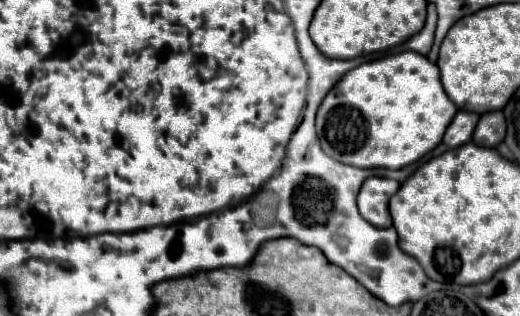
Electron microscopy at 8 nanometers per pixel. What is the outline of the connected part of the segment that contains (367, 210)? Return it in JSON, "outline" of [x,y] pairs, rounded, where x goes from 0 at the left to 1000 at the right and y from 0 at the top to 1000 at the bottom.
{"outline":[[[712,560],[700,573],[688,611],[688,661],[692,680],[715,712],[754,712],[746,674],[746,636],[765,604],[769,579],[738,560]]]}

